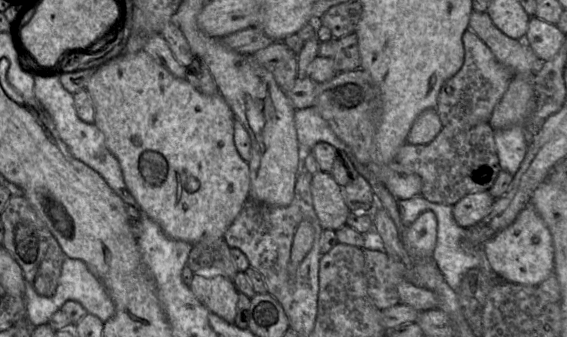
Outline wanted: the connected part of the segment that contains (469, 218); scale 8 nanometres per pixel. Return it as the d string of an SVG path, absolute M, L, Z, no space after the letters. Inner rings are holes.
M489 191L468 194L453 206L454 218L463 228L470 228L490 213L495 200Z

